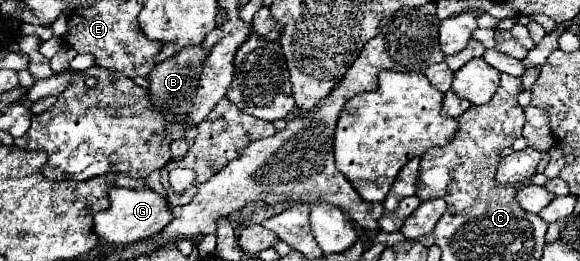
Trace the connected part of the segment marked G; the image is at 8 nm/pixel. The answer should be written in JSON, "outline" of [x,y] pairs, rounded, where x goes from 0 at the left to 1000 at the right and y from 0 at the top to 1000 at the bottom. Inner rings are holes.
{"outline":[[[191,720],[188,766],[191,766],[191,789],[184,805],[164,820],[160,881],[174,920],[184,920],[191,935],[226,935],[243,912],[274,897],[288,866],[288,851],[295,851],[295,835],[298,835],[291,766],[260,720],[240,720],[240,728]]]}

